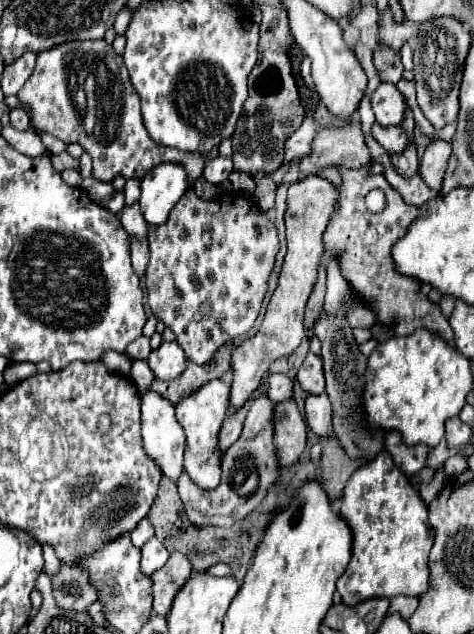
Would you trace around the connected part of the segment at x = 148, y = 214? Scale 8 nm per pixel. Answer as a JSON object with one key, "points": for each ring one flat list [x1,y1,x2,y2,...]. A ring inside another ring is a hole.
{"points":[[160,163,140,183,140,209,150,225,166,223,172,207,188,189,188,175,178,163]]}

